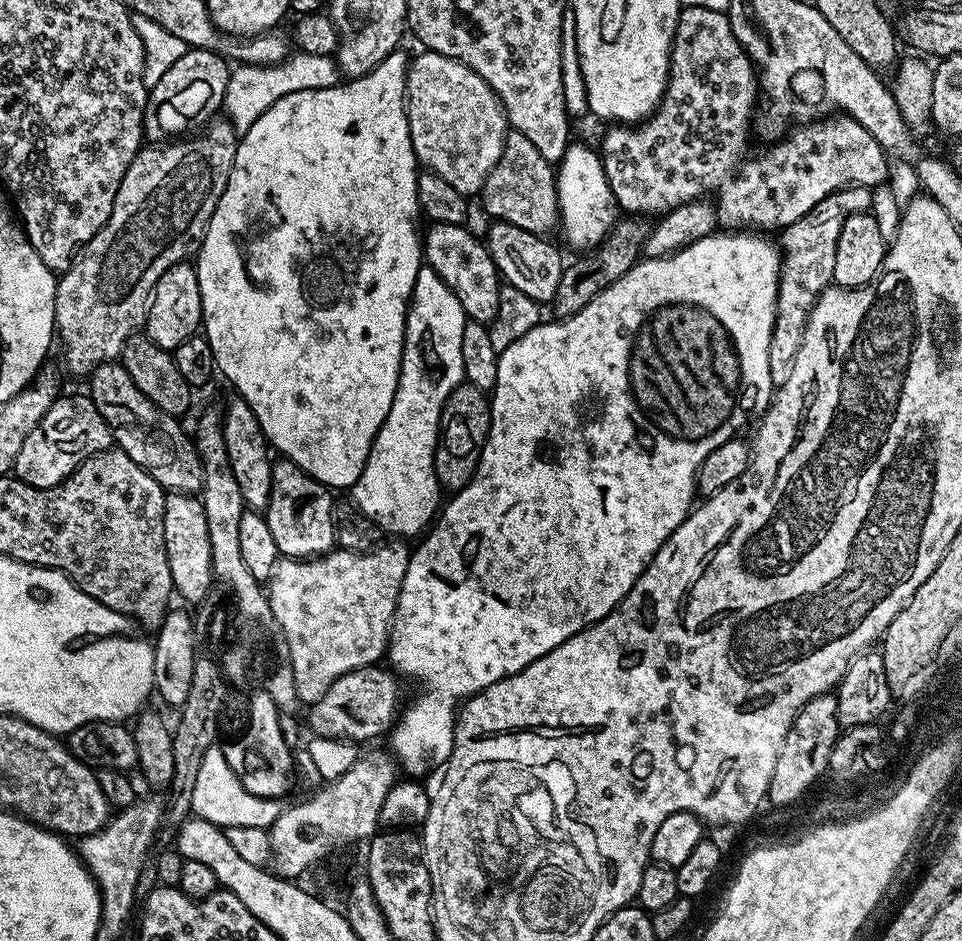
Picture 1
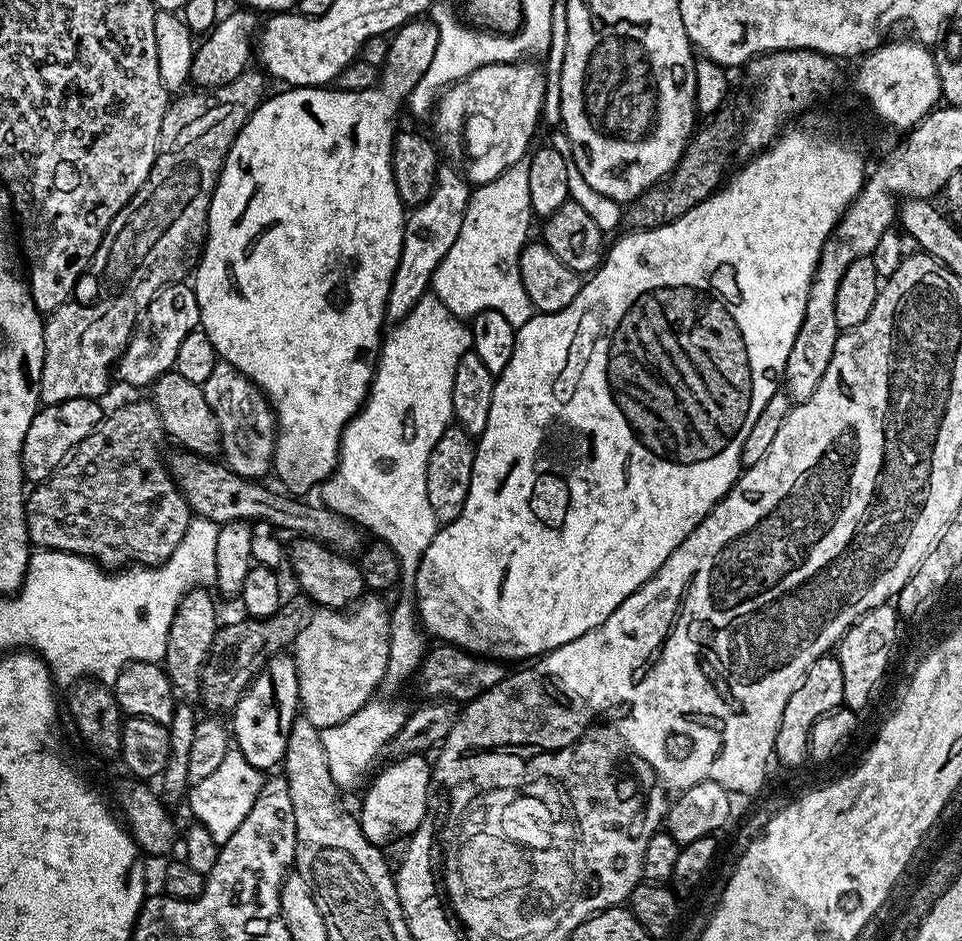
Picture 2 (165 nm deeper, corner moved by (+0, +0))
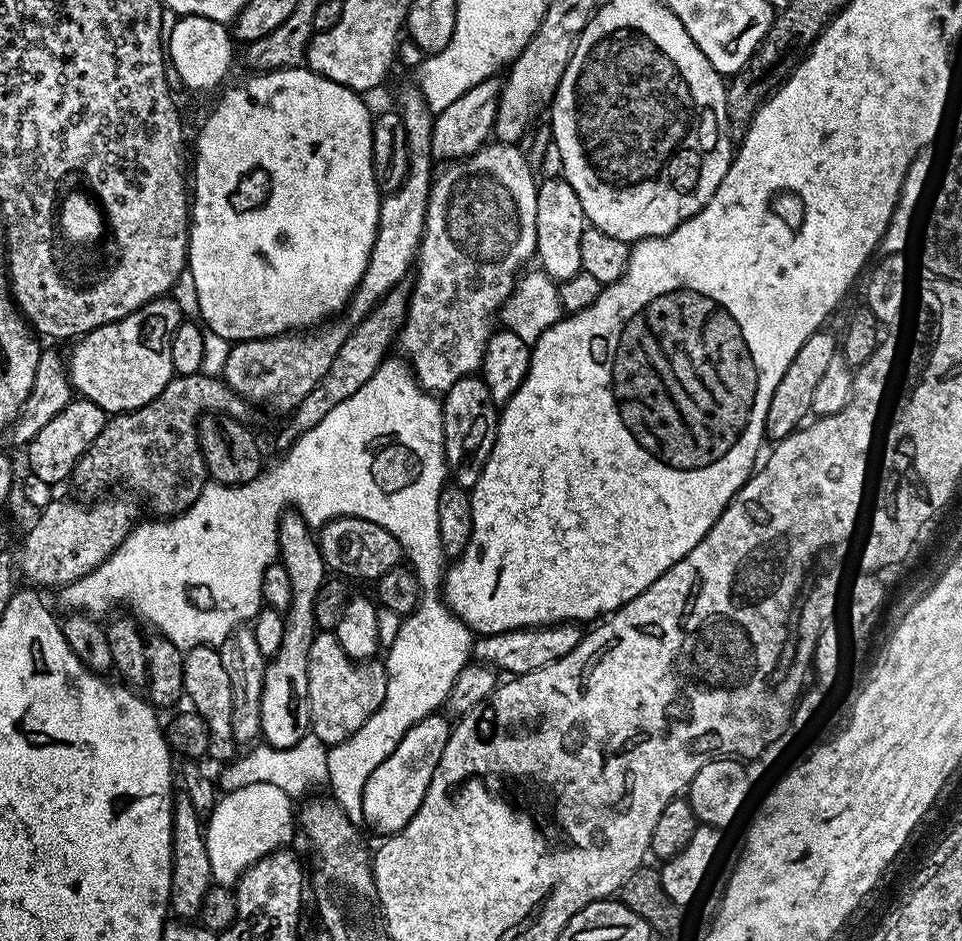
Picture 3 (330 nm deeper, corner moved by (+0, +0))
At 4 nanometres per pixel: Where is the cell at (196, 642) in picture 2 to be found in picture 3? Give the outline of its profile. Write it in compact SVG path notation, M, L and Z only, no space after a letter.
M201 646L190 648L184 652L184 691L183 695L188 696L191 711L196 712L202 718L202 722L208 731L207 755L213 756L219 762L228 762L237 755L238 745L236 735L232 729L232 691L230 690L230 678L226 674L226 669L222 667L219 651L212 646Z

